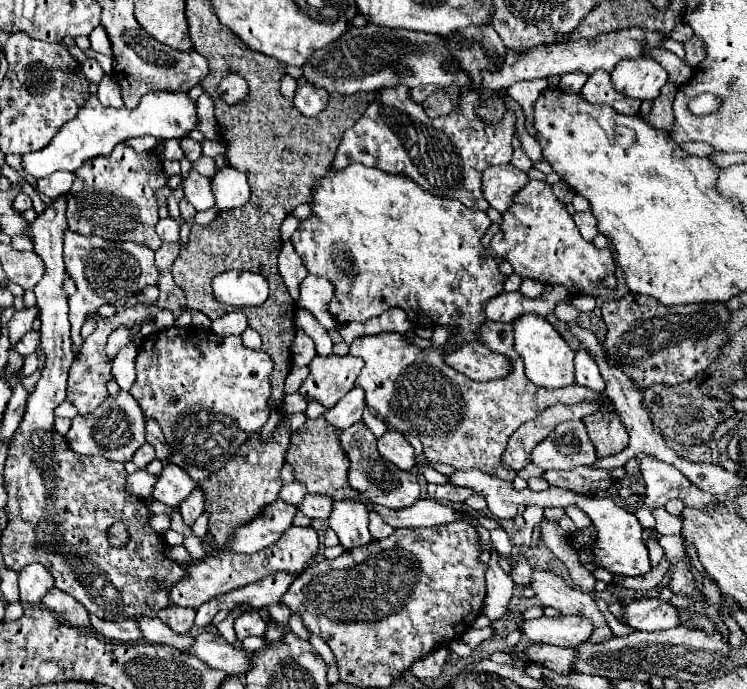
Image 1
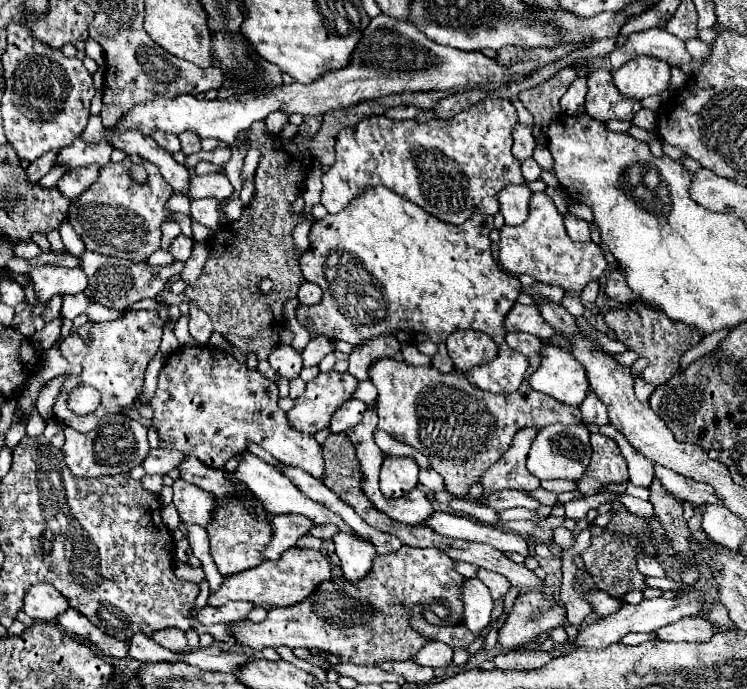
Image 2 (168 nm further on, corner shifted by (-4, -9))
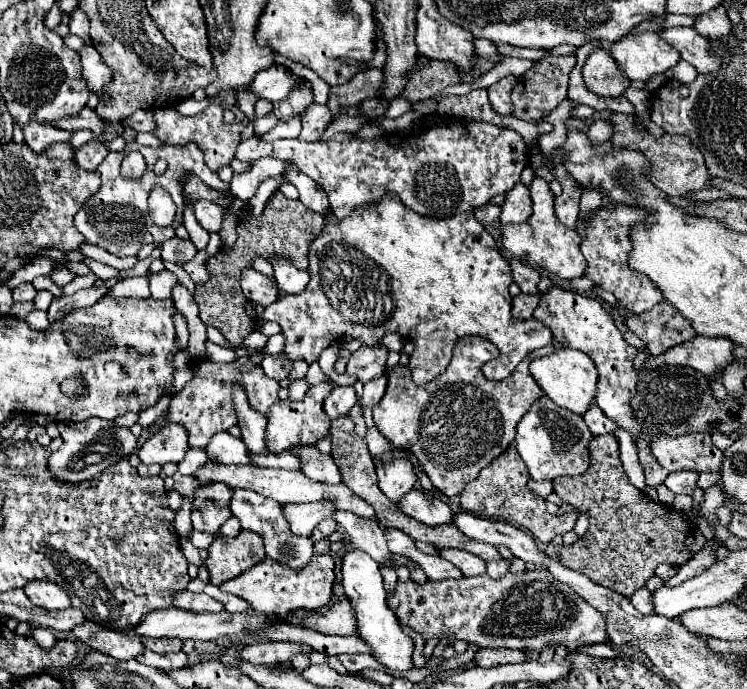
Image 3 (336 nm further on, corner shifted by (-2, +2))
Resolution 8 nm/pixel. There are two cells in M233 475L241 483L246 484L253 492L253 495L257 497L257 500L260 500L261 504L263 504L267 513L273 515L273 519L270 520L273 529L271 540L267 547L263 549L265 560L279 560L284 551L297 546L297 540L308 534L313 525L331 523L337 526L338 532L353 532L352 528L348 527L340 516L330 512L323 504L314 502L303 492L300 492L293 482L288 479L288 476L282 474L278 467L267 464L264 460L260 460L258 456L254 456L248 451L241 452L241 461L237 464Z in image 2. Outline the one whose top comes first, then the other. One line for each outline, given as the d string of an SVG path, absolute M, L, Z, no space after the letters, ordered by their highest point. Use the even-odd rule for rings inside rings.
M248 451L241 452L241 461L237 464L233 475L241 483L246 484L253 492L253 495L257 497L257 500L260 500L261 504L263 504L267 513L271 513L271 515L301 514L312 520L313 525L331 523L337 526L338 532L353 532L352 528L348 527L340 516L330 512L323 504L314 502L303 492L300 492L293 482L288 479L288 476L282 474L278 467L267 464L264 460L260 460L258 456L254 456Z
M294 513L273 515L270 523L273 533L270 543L263 549L265 560L279 560L284 551L297 546L297 540L313 526L312 520Z

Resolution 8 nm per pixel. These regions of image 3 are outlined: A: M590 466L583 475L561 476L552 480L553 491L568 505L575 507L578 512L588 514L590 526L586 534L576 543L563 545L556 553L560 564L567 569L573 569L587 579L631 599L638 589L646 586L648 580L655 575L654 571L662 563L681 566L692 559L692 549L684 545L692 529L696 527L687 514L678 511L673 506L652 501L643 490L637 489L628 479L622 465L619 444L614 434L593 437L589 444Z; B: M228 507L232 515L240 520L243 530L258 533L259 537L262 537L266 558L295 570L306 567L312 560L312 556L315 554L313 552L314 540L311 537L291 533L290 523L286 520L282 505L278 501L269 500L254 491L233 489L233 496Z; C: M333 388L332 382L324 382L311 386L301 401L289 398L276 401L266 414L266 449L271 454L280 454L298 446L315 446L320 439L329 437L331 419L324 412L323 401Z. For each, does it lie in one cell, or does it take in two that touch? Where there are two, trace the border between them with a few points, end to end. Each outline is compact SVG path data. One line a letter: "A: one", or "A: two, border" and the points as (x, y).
A: one
B: one
C: one

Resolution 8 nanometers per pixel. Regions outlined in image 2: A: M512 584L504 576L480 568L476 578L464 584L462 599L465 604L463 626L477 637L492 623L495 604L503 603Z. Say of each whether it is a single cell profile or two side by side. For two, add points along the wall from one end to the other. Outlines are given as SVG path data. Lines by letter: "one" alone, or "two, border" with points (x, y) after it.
A: two, border (476, 577), (487, 587), (495, 603)

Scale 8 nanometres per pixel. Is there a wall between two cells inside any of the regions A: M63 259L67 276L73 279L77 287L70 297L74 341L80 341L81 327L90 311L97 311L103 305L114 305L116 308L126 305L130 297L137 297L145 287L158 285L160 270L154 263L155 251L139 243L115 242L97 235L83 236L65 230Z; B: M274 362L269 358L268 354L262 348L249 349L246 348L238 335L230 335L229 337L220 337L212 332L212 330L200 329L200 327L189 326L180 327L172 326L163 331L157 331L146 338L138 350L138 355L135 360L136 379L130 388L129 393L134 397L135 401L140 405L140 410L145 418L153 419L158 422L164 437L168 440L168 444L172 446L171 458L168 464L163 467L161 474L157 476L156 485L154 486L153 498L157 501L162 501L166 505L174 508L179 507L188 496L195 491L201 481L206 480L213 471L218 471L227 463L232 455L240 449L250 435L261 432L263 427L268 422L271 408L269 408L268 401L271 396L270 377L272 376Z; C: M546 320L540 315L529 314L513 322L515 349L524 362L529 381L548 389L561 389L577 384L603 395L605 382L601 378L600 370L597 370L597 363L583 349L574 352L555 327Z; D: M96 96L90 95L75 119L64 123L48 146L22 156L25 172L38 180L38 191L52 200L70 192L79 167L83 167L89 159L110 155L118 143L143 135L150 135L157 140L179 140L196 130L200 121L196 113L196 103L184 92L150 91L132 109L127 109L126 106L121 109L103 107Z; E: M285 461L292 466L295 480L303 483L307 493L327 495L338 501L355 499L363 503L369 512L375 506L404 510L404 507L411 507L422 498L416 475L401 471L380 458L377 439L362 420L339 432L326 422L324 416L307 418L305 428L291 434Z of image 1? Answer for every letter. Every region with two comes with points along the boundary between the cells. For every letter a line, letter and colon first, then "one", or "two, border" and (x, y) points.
A: one
B: two, border (169, 462), (171, 461), (181, 466), (198, 484)
C: two, border (576, 352), (573, 359), (576, 383)
D: two, border (74, 172), (70, 170), (55, 170), (37, 179)
E: two, border (339, 432), (339, 443), (349, 460), (347, 480), (356, 491), (362, 494), (374, 506)

